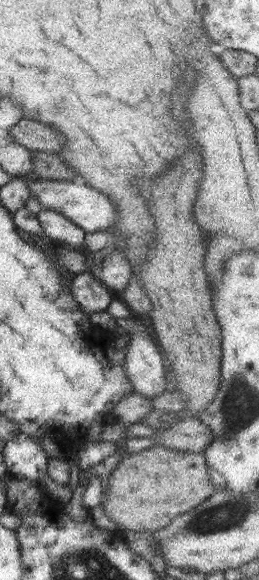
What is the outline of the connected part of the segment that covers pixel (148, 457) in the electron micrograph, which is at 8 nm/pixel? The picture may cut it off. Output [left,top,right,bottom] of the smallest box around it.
[100,444,217,532]

